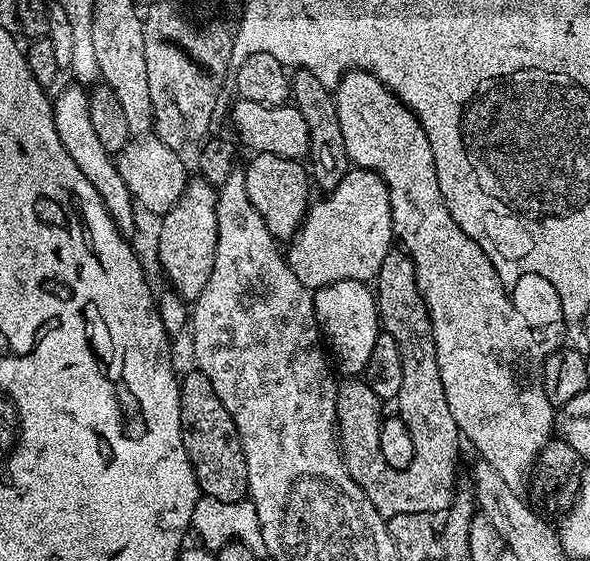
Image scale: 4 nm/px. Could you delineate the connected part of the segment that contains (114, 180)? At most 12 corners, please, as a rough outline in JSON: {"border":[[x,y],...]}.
{"border":[[71,83],[51,105],[57,140],[95,186],[122,234],[133,195],[92,127],[89,94]]}

